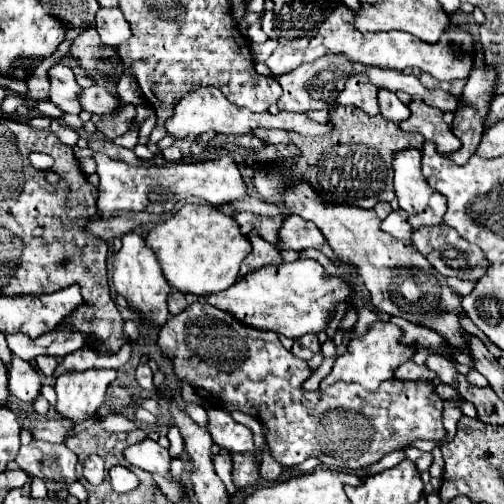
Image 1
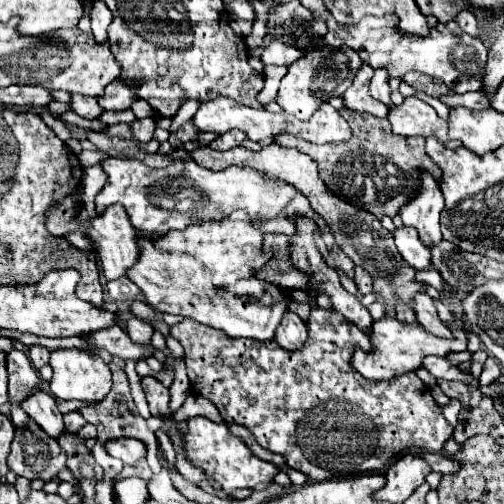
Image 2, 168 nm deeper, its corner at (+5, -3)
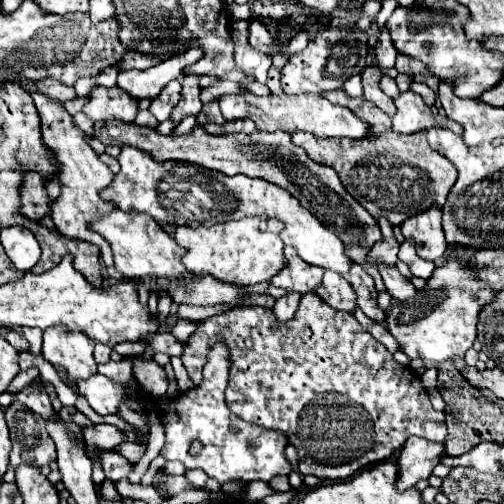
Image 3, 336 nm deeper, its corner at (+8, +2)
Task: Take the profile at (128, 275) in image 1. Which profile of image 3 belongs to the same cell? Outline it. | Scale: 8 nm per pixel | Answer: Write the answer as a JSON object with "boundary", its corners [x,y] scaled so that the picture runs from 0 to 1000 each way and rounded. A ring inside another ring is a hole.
{"boundary":[[[71,177],[60,181],[75,228],[79,228],[79,256],[83,256],[83,272],[87,272],[87,288],[95,288],[95,296],[107,308],[111,319],[111,351],[123,367],[119,391],[103,403],[103,438],[111,446],[111,454],[135,470],[147,474],[167,474],[175,482],[198,486],[202,498],[202,514],[210,522],[210,530],[226,530],[226,514],[222,514],[222,498],[218,486],[206,478],[206,470],[198,470],[194,462],[179,458],[179,438],[187,438],[194,427],[206,427],[214,419],[226,415],[222,403],[210,403],[198,395],[198,379],[226,355],[226,343],[214,335],[210,323],[202,323],[194,315],[194,308],[187,304],[187,296],[171,284],[171,268],[159,252],[151,252],[143,228],[131,220],[131,212],[115,200],[103,200],[99,192],[75,185]]]}

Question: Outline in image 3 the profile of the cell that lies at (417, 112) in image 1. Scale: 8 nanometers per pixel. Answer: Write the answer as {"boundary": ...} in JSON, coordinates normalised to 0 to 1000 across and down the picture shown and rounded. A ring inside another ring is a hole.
{"boundary":[[[806,181],[806,185],[794,185],[790,192],[782,192],[782,208],[790,220],[778,232],[778,260],[786,260],[786,264],[813,268],[813,264],[853,256],[865,248],[857,216],[845,212],[837,192],[821,181]]]}

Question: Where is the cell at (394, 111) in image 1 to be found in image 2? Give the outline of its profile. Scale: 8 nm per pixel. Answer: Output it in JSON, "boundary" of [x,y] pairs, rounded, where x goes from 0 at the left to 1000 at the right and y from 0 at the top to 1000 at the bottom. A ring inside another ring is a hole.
{"boundary":[[[744,139],[744,151],[736,155],[732,179],[736,179],[736,190],[740,190],[744,198],[752,198],[752,202],[760,202],[768,214],[776,214],[776,210],[780,210],[780,206],[776,206],[776,194],[772,194],[776,175],[772,175],[768,159],[772,159],[768,139]]]}

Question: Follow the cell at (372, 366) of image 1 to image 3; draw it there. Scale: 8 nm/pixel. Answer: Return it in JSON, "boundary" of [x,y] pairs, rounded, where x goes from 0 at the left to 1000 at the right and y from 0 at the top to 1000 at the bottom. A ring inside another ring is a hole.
{"boundary":[[[889,514],[881,526],[865,530],[845,565],[825,577],[825,601],[778,605],[766,633],[770,657],[794,677],[810,708],[833,708],[849,724],[869,724],[901,708],[921,708],[944,677],[952,613],[980,593],[984,577],[948,550],[937,550],[937,522],[929,514]]]}

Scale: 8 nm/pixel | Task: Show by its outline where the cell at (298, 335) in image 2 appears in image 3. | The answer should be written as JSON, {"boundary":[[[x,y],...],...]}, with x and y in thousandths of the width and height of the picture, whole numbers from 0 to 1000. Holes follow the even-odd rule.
{"boundary":[[[571,581],[556,593],[548,593],[548,605],[544,605],[544,621],[548,621],[548,633],[552,637],[571,637],[583,629],[587,613],[591,613],[591,601],[595,601],[595,581]]]}

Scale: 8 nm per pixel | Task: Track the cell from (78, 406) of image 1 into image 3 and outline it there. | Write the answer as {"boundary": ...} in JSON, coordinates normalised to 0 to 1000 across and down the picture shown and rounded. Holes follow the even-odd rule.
{"boundary":[[[103,645],[87,653],[83,708],[103,724],[131,732],[143,756],[175,752],[190,740],[187,716],[187,677],[167,661],[135,657],[127,645]]]}

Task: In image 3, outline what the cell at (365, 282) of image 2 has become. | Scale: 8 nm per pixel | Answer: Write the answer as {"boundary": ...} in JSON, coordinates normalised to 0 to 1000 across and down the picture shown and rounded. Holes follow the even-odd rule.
{"boundary":[[[770,470],[770,474],[754,474],[750,478],[750,490],[746,494],[734,494],[730,510],[746,522],[750,514],[770,522],[770,526],[782,526],[786,514],[790,514],[790,478],[782,470]]]}

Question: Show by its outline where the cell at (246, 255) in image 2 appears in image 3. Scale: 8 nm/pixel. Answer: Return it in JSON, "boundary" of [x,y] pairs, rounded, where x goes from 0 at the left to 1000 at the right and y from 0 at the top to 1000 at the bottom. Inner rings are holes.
{"boundary":[[[484,431],[476,438],[452,438],[440,446],[409,450],[349,450],[345,474],[373,498],[373,538],[381,542],[413,542],[433,558],[468,558],[472,565],[508,565],[532,562],[556,534],[567,526],[563,482],[556,474],[556,458],[563,446],[536,435],[520,442],[512,431]]]}

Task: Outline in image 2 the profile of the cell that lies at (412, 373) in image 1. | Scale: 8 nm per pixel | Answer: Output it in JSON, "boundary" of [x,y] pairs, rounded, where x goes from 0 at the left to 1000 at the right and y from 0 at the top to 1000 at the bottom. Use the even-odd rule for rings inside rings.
{"boundary":[[[871,706],[843,710],[839,730],[851,734],[867,754],[915,754],[915,758],[927,758],[935,766],[946,766],[946,754],[938,746],[915,742],[915,734],[907,726],[895,726],[883,710],[871,710]]]}

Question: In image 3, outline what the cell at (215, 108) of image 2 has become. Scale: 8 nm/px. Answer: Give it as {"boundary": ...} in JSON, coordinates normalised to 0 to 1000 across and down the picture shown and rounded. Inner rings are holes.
{"boundary":[[[472,185],[472,188],[444,188],[437,196],[437,216],[448,240],[464,236],[484,236],[496,232],[512,256],[520,260],[567,260],[567,264],[587,264],[587,260],[615,260],[627,264],[631,272],[687,272],[687,276],[726,276],[734,272],[734,244],[702,228],[694,216],[659,208],[651,196],[639,188],[603,188],[603,192],[579,192],[579,188],[496,188],[496,185]]]}

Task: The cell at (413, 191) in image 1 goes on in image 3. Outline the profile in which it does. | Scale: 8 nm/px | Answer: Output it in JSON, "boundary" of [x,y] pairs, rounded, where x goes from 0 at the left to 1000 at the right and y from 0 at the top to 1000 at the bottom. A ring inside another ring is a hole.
{"boundary":[[[865,407],[833,427],[806,435],[794,446],[794,458],[806,474],[817,474],[825,482],[825,498],[837,514],[869,522],[889,494],[877,458],[877,423],[873,415],[865,415]]]}

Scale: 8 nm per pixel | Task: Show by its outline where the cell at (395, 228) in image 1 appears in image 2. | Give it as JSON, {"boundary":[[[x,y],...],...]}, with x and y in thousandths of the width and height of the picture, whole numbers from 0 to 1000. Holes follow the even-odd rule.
{"boundary":[[[796,448],[796,452],[784,452],[776,464],[780,464],[780,472],[784,472],[788,496],[792,496],[796,508],[808,516],[812,528],[819,528],[819,532],[827,532],[827,536],[843,536],[843,532],[855,524],[851,492],[839,488],[839,480],[831,476],[823,452]]]}

